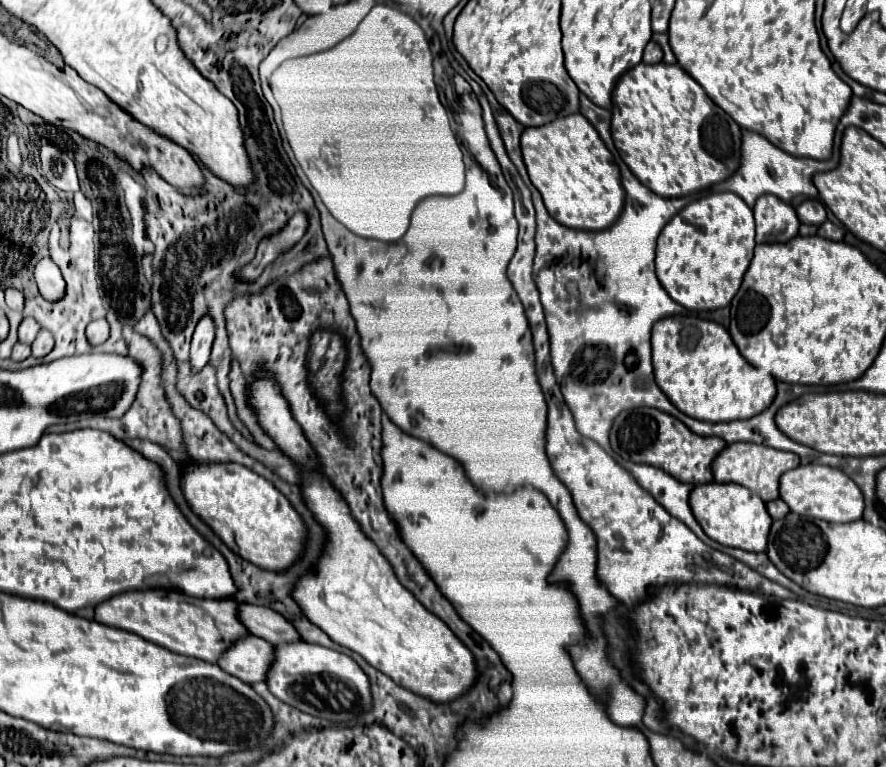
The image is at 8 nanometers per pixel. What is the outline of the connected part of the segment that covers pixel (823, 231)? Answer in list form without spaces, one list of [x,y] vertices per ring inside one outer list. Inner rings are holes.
[[[823,222],[823,224],[819,226],[819,236],[827,238],[827,240],[843,240],[845,230],[839,228],[839,226],[835,226],[833,222]]]

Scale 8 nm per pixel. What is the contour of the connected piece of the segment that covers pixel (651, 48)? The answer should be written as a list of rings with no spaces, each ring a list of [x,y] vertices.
[[[649,42],[647,46],[645,46],[645,52],[643,52],[643,62],[645,64],[657,64],[657,62],[661,62],[663,60],[663,50],[661,50],[661,46],[657,44],[657,42]]]

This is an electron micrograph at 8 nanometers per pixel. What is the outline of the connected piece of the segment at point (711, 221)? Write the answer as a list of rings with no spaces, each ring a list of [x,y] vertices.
[[[733,192],[703,196],[685,206],[659,234],[657,278],[667,294],[687,310],[719,310],[729,306],[753,260],[753,210]]]

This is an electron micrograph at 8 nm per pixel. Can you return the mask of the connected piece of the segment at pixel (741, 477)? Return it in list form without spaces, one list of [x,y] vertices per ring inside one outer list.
[[[735,442],[735,444],[729,444],[723,448],[723,452],[715,458],[711,468],[713,468],[715,482],[741,484],[741,486],[749,488],[751,492],[759,494],[765,502],[771,502],[771,500],[779,498],[781,474],[785,474],[797,466],[799,466],[799,456],[793,452],[783,452],[783,450],[775,450],[769,446],[751,444],[751,442]]]

